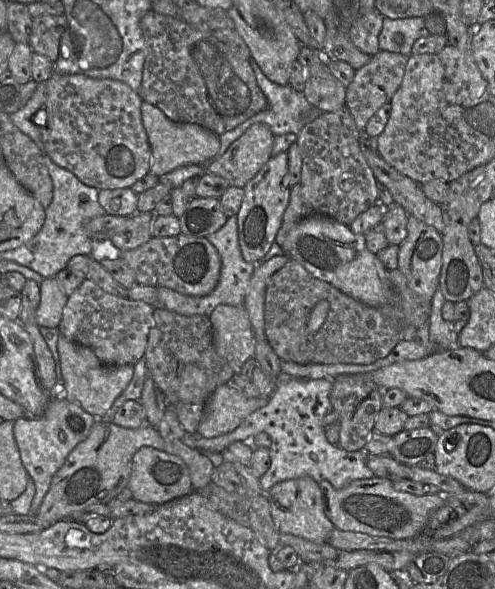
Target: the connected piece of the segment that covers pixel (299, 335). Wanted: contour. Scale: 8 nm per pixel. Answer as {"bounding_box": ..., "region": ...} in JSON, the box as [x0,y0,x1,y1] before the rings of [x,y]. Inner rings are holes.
{"bounding_box":[264,259,431,365],"region":[[[289,259],[268,280],[265,294],[264,319],[265,337],[276,355],[284,361],[297,364],[355,364],[368,365],[386,357],[402,341],[402,331],[407,326],[419,328],[429,320],[431,300],[417,295],[408,285],[406,277],[397,268],[388,271],[392,283],[393,300],[380,307],[366,305],[343,293],[333,285],[312,276],[299,262]],[[326,300],[330,310],[325,322],[313,336],[307,335],[307,323],[315,305]]]}

